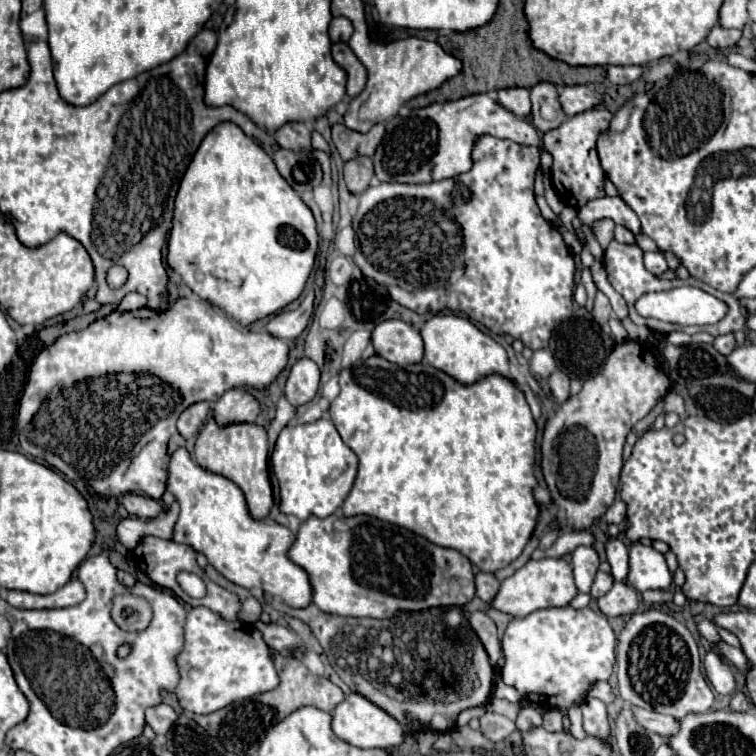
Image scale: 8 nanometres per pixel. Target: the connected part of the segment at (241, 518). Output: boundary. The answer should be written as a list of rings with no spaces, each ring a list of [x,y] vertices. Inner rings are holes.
[[[177,448],[169,462],[167,490],[177,498],[181,512],[173,530],[173,540],[189,544],[203,554],[209,564],[229,582],[243,588],[261,588],[265,594],[285,600],[293,608],[311,604],[307,572],[287,558],[295,534],[267,518],[255,520],[249,514],[243,490],[221,474],[197,466],[187,448]]]

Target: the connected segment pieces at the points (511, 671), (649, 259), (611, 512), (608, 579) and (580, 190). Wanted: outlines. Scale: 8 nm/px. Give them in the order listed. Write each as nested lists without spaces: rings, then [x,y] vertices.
[[[573,606],[537,610],[525,618],[509,622],[501,640],[505,666],[501,678],[513,686],[521,698],[543,708],[569,708],[581,704],[587,690],[597,680],[609,680],[615,664],[615,634],[607,616],[589,606],[575,610]]]
[[[645,252],[645,268],[655,276],[661,276],[663,272],[669,270],[665,256],[661,252]]]
[[[617,498],[617,500],[609,506],[609,510],[605,512],[603,518],[605,518],[607,524],[621,524],[621,522],[625,520],[625,502]]]
[[[599,570],[597,576],[595,576],[595,582],[591,586],[591,596],[593,598],[603,596],[603,594],[607,594],[611,590],[611,586],[613,586],[613,576],[609,572],[601,572]]]
[[[591,108],[577,116],[567,118],[559,128],[553,128],[543,136],[543,148],[553,154],[553,168],[551,168],[553,186],[557,194],[565,200],[565,204],[571,208],[581,208],[587,200],[605,196],[603,192],[605,172],[599,164],[595,142],[599,132],[605,132],[609,128],[611,116],[613,114],[607,108]]]

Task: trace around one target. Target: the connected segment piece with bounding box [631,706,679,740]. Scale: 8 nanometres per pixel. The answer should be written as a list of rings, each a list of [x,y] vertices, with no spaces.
[[[631,706],[631,710],[643,728],[663,736],[665,740],[669,740],[673,734],[677,734],[677,722],[679,722],[677,718],[667,716],[667,714],[657,714],[655,710],[643,710],[637,706]]]

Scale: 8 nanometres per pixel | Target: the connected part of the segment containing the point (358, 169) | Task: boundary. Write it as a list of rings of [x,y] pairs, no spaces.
[[[357,156],[349,162],[345,162],[343,166],[343,176],[345,176],[345,182],[347,182],[347,188],[353,192],[353,194],[361,194],[371,178],[373,178],[373,162],[369,156]]]

